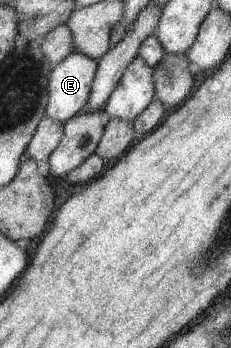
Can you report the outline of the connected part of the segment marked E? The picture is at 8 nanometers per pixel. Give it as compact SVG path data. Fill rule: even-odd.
M75 51L69 55L60 65L53 67L49 75L48 93L50 100L46 106L46 117L65 124L76 117L90 101L93 92L93 83L98 73L98 61L87 57L86 54Z

